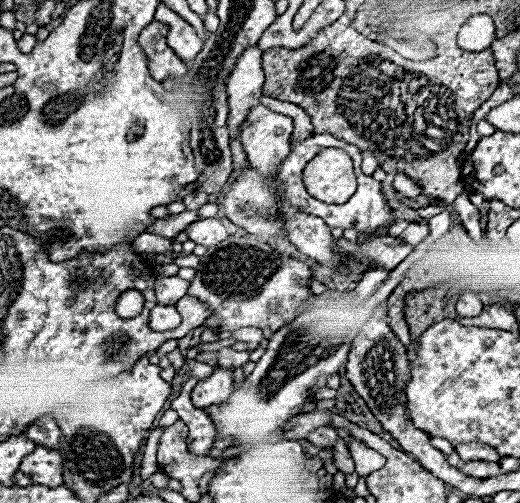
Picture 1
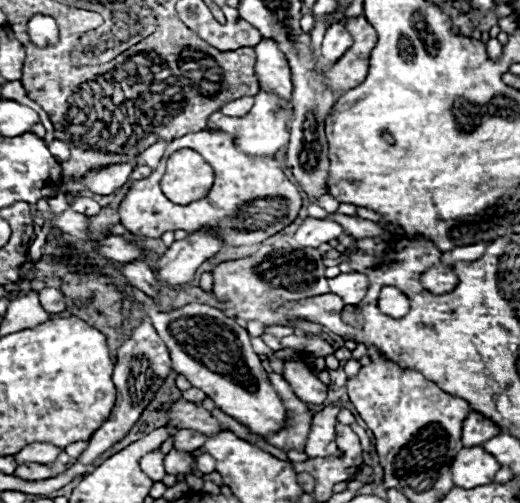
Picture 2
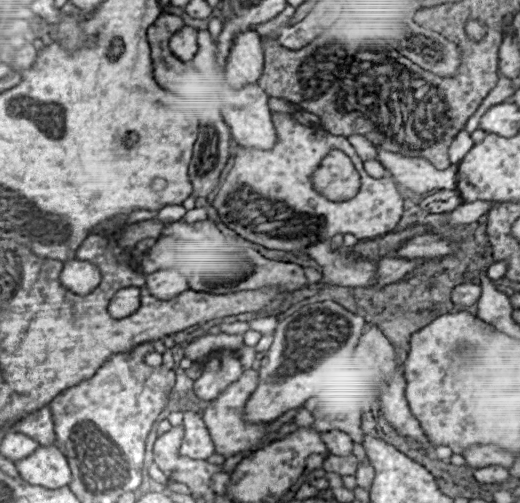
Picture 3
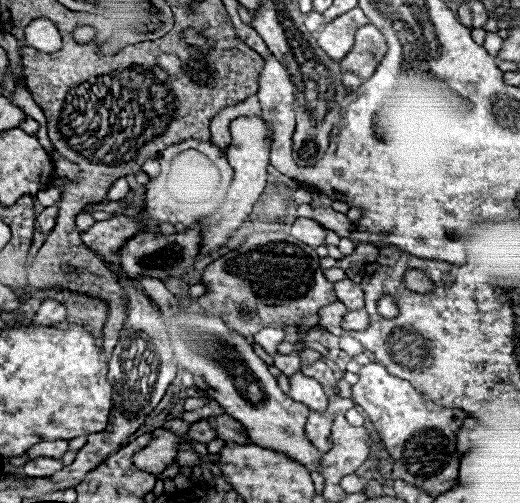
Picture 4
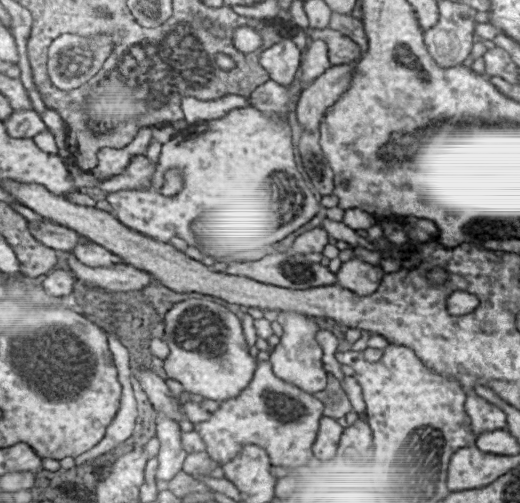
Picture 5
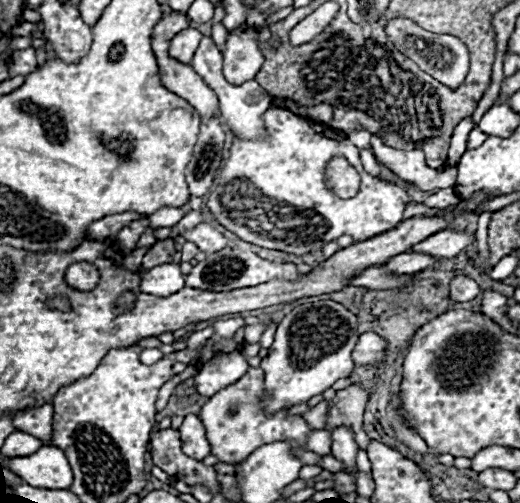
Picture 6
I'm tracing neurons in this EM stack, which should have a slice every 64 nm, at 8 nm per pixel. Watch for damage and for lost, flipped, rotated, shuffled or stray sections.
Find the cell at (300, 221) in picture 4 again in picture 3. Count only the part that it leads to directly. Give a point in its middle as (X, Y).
(205, 233)

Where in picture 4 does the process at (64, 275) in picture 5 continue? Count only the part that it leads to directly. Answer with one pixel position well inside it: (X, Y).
(49, 313)

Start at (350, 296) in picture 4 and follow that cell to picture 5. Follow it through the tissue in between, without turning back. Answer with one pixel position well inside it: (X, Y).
(362, 279)

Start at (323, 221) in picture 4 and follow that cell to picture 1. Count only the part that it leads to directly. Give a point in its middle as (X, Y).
(172, 225)

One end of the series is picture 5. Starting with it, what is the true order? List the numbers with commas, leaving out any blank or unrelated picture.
5, 6, 3, 2, 1, 4

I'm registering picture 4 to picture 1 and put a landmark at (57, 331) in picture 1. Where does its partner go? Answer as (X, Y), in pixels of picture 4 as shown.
(462, 331)

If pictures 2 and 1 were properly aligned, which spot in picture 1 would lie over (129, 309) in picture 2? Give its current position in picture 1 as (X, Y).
(390, 309)

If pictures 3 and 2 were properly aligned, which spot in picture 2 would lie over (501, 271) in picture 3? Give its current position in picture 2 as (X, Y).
(18, 271)

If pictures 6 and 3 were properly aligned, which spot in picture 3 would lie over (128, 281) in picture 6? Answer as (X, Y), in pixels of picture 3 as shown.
(128, 281)

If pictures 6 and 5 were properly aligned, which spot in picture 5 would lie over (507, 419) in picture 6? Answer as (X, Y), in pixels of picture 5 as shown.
(12, 419)

